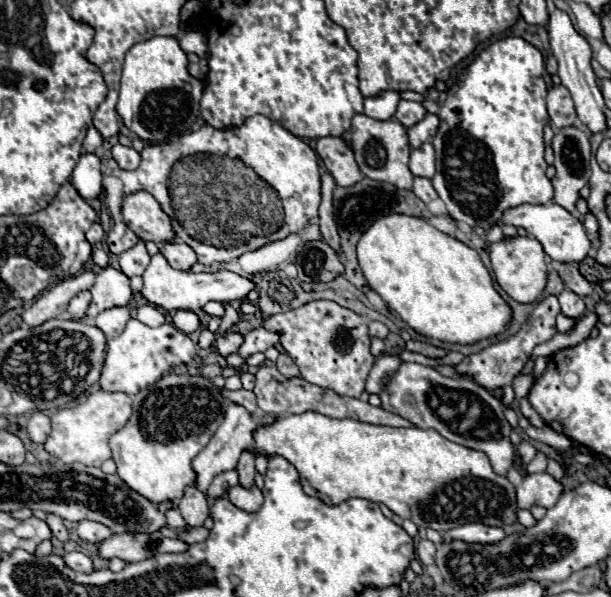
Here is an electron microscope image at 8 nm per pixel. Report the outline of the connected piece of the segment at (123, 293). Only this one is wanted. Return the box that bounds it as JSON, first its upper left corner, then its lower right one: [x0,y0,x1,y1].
[88,266,132,318]

